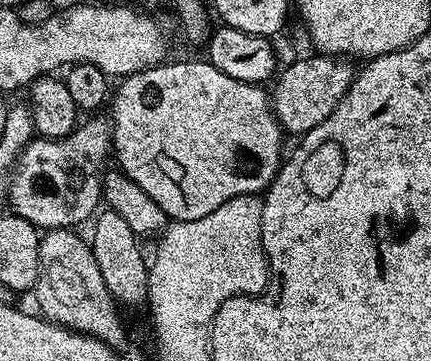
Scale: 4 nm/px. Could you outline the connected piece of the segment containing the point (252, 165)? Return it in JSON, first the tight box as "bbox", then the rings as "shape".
{"bbox":[108,60,284,221],"shape":[[[171,60],[121,78],[122,86],[113,90],[108,105],[117,168],[140,183],[160,203],[167,218],[176,221],[204,219],[204,215],[212,215],[228,199],[236,199],[236,195],[265,194],[284,160],[284,130],[274,118],[271,94],[267,90],[265,93],[261,84],[232,79],[232,75],[224,75],[209,60],[201,60]]]}

